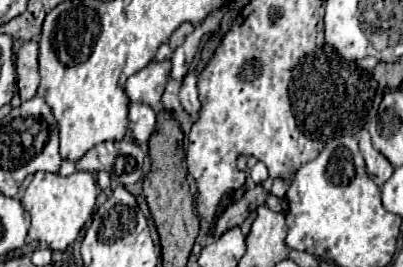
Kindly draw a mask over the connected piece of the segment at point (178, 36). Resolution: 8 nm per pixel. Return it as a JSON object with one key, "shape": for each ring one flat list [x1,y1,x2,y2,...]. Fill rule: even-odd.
{"shape":[[183,23,183,25,171,35,171,39,169,39,171,49,177,49,177,47,185,41,185,37,187,37,191,31,193,31,193,25,191,25,191,23]]}

